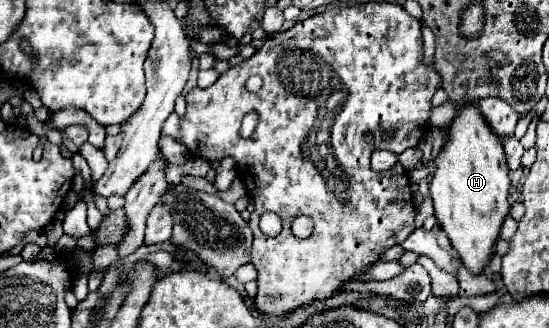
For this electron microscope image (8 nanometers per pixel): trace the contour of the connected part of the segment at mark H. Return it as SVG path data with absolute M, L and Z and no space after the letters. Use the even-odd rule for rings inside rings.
M465 104L449 126L449 136L435 160L435 176L429 192L435 206L435 218L445 230L451 246L471 274L481 274L489 264L503 220L509 216L509 168L499 136L491 134L487 122L475 104Z

